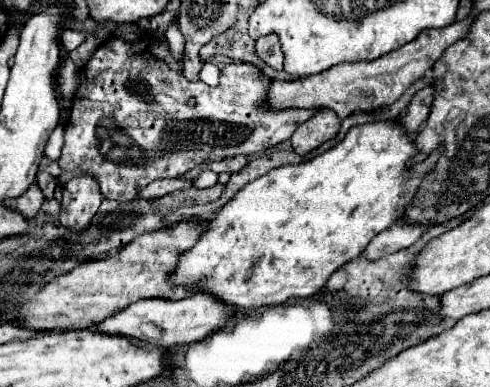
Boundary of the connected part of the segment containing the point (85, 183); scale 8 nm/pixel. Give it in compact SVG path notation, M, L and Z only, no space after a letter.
M91 175L73 177L63 185L59 223L75 233L89 229L101 201L103 195L99 193L99 185Z

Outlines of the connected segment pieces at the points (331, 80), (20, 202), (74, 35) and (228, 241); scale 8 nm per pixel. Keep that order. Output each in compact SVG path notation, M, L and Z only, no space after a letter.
M467 17L465 21L455 23L455 25L447 25L441 29L427 29L427 31L419 33L419 37L415 41L411 41L411 43L403 45L401 49L393 51L391 55L387 53L375 61L363 61L363 63L351 63L351 65L343 63L343 65L335 65L335 67L327 69L327 73L323 73L323 75L319 73L319 75L301 77L295 81L275 79L267 91L265 106L277 110L325 107L325 109L333 109L339 115L339 119L345 119L347 115L357 113L357 111L371 111L377 107L387 107L391 103L395 103L413 81L421 79L449 45L463 39L471 25L473 25L473 19Z
M33 183L33 185L29 185L27 193L23 193L23 197L17 197L15 201L5 201L5 205L9 209L21 213L25 219L33 219L37 215L37 211L41 209L43 201L45 201L45 197L43 197L39 185Z
M63 29L59 33L59 43L63 45L65 51L73 51L75 47L79 47L81 43L85 41L85 35L81 31L69 31L69 29Z
M375 121L375 123L351 127L349 133L345 135L345 139L341 143L337 143L331 151L327 151L323 155L317 155L315 159L305 161L305 163L299 163L299 165L285 165L285 167L273 169L271 173L265 173L263 177L247 183L219 213L215 213L213 219L207 221L207 227L201 233L199 241L191 249L187 249L185 253L181 253L181 257L177 261L177 267L171 273L169 283L173 287L179 287L181 285L181 287L193 289L197 293L209 293L217 301L229 305L233 311L251 311L251 309L259 309L259 307L265 307L265 305L283 305L285 301L289 301L289 297L299 297L299 299L311 297L311 295L319 293L319 289L323 287L323 283L329 279L329 275L333 271L337 271L339 267L343 267L347 261L359 257L361 251L367 247L367 243L375 235L379 235L383 229L391 227L393 223L397 223L403 217L405 205L415 197L423 175L427 175L433 169L435 161L439 159L439 153L441 153L441 147L433 155L429 155L423 163L415 163L411 169L407 169L407 161L415 155L415 143L413 143L411 137L407 137L407 133L403 133L403 129L399 129L399 123L397 121Z

